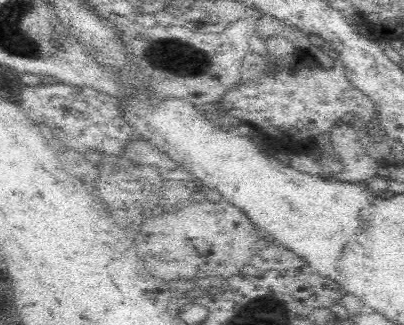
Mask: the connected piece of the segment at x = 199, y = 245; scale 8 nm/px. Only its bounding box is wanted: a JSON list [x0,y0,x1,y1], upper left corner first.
[132,199,261,282]

